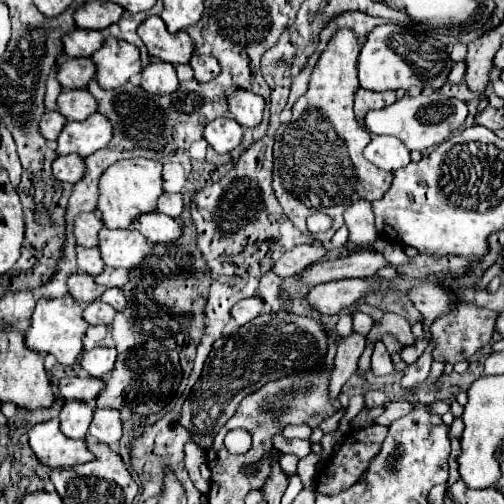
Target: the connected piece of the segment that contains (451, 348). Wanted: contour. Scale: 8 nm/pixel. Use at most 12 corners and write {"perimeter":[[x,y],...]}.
{"perimeter":[[460,303],[430,327],[432,359],[468,361],[492,341],[496,311]]}

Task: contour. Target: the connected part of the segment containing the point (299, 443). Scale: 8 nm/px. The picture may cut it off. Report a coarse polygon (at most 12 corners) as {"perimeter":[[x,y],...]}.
{"perimeter":[[274,435],[272,443],[282,453],[304,459],[312,453],[310,441]]}

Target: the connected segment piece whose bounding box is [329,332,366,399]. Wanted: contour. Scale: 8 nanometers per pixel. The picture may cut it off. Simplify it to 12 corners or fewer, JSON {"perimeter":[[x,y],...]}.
{"perimeter":[[356,332],[340,340],[329,385],[337,399],[366,345]]}

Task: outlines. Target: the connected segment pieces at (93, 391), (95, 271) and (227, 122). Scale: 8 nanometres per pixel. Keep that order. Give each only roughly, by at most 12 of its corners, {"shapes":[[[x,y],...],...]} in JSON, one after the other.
{"shapes":[[[90,375],[60,379],[60,397],[66,401],[96,401],[102,379]],[[78,247],[78,267],[88,275],[104,269],[98,249]],[[230,117],[206,125],[204,139],[224,155],[242,143],[242,127]]]}

